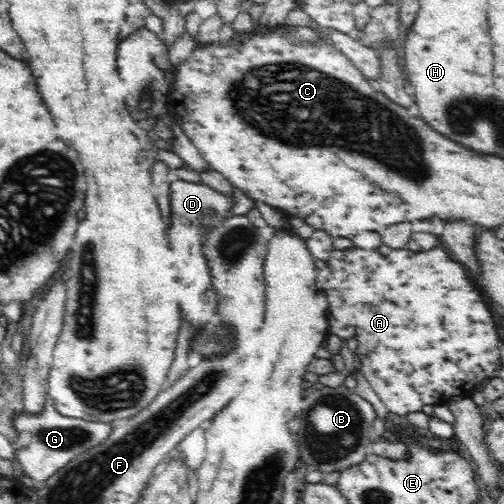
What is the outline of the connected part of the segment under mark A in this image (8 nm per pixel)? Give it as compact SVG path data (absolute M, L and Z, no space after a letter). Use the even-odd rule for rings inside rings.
M442 247L423 250L422 252L410 252L410 248L390 248L390 252L382 252L382 260L374 266L374 272L366 274L366 280L370 280L370 288L366 288L366 300L358 304L358 312L354 312L354 340L358 342L355 354L358 355L360 368L358 369L368 380L370 386L375 390L376 395L386 405L386 408L404 416L409 412L418 412L422 410L425 404L437 405L445 404L450 396L460 396L461 398L472 398L472 392L476 388L481 388L494 374L500 366L500 352L498 352L498 332L496 324L492 318L492 312L488 310L486 302L482 300L482 292L477 283L466 277L464 268L454 262L446 250Z

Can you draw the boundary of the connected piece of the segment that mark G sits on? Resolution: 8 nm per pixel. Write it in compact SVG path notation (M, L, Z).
M46 398L44 408L40 414L20 412L13 420L15 432L28 432L30 442L15 452L15 458L20 462L25 474L42 484L47 477L62 469L75 456L94 448L110 436L114 426L104 421L88 421L80 418L68 417L60 414L51 399Z

